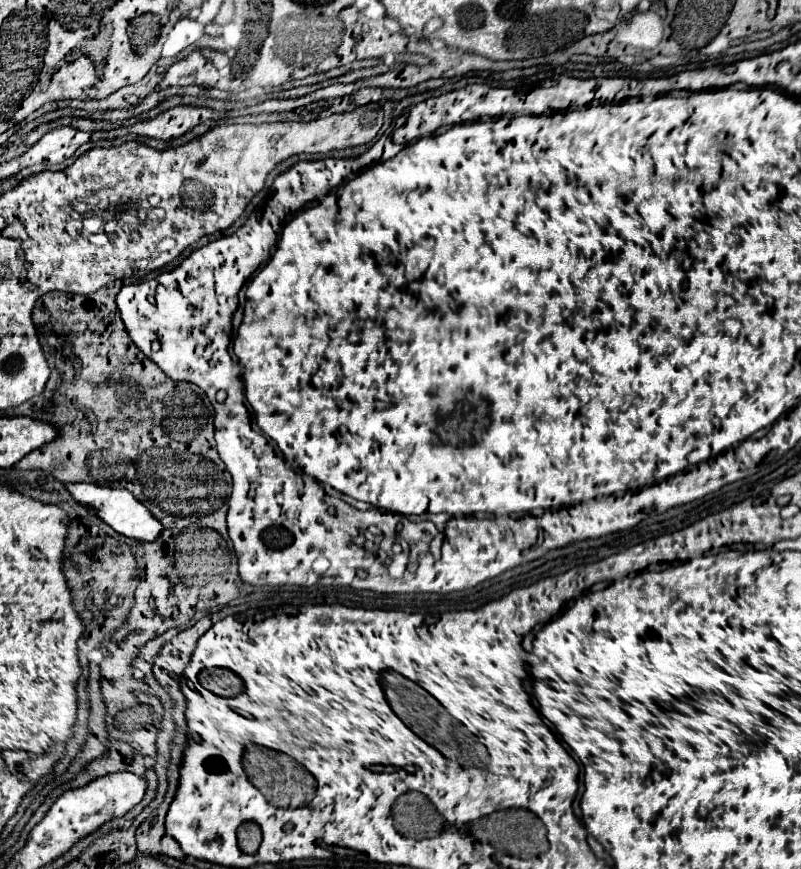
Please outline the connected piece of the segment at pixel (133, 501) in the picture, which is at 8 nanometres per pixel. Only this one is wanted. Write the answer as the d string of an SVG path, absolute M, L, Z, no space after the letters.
M65 484L65 488L69 490L69 494L73 496L73 500L79 506L91 508L107 526L111 526L117 534L123 534L127 538L133 540L143 540L143 542L151 542L153 538L157 538L157 534L161 534L161 522L155 520L151 516L151 512L137 502L137 498L129 492L129 490L119 490L119 488L105 488L105 486L95 486L95 484Z

